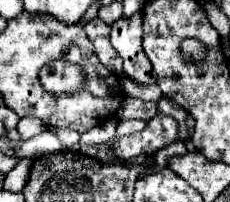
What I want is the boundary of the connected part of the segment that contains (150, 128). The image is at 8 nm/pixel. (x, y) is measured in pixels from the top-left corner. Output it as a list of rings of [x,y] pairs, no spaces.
[[[156,114],[156,118],[148,120],[142,132],[130,136],[116,136],[102,144],[82,144],[80,152],[92,156],[100,162],[126,162],[140,154],[156,154],[158,150],[180,142],[178,122],[172,116]]]

